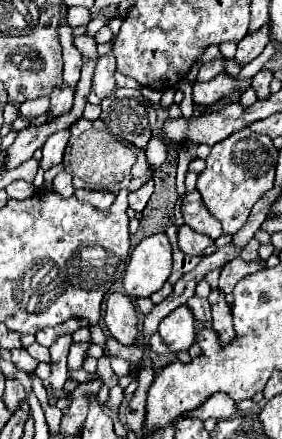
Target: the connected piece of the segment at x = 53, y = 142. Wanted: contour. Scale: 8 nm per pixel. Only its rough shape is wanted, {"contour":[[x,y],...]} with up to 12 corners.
{"contour":[[69,129],[53,133],[43,145],[41,169],[63,161]]}

